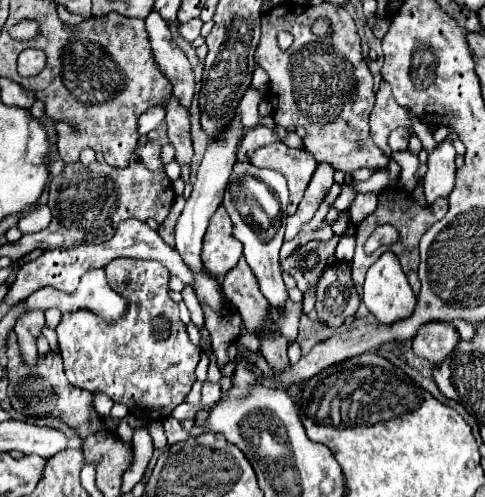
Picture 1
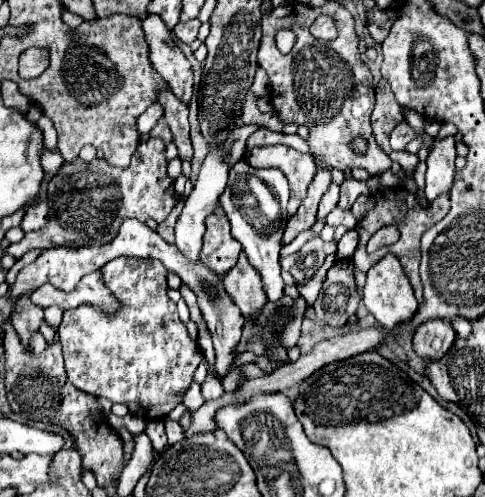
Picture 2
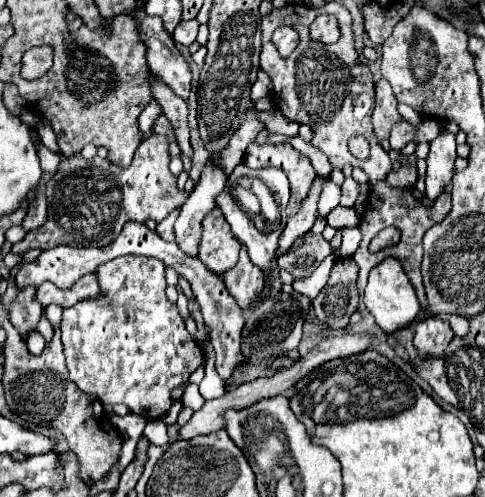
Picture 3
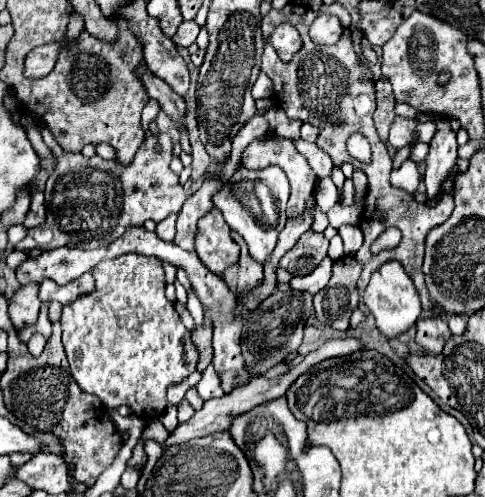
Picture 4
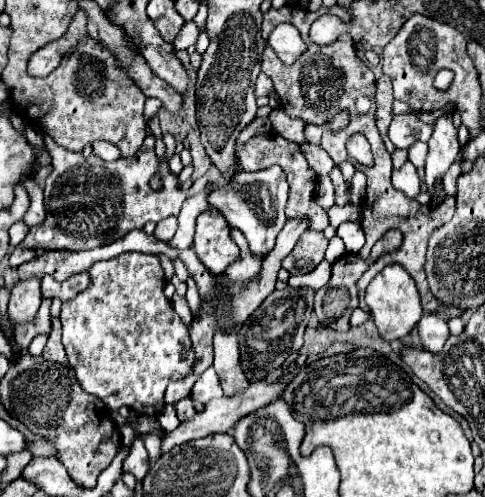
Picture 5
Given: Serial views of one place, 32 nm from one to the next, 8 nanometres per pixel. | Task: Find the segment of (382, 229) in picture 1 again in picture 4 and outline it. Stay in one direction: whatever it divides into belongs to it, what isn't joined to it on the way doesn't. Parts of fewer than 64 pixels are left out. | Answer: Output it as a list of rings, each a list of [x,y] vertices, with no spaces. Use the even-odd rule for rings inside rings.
[[[387,228],[372,242],[371,252],[378,254],[386,248],[394,248],[396,244],[400,244],[400,230],[398,228]]]

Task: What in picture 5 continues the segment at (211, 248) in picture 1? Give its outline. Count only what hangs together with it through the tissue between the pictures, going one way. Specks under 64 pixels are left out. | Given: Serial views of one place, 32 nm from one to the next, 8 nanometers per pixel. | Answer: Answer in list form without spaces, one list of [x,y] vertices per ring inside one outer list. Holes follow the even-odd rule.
[[[210,208],[196,220],[194,250],[200,262],[216,276],[238,260],[238,246],[230,238],[230,226],[216,208]]]

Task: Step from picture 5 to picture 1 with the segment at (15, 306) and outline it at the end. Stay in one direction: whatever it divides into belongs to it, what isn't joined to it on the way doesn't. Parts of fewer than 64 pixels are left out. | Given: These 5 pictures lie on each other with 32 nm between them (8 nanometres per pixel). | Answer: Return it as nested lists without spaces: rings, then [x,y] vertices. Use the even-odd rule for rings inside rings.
[[[28,312],[16,320],[14,332],[18,338],[20,354],[26,366],[36,366],[38,364],[38,350],[36,350],[36,340],[42,336],[44,328],[44,312]]]

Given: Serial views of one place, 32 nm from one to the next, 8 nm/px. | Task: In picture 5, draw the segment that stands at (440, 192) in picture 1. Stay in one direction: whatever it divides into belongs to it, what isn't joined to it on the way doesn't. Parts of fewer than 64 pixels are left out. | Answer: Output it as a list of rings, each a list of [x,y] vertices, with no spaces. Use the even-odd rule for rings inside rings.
[[[442,116],[434,124],[432,138],[428,140],[428,156],[426,156],[426,186],[428,192],[436,192],[438,180],[448,172],[448,168],[456,162],[460,152],[460,144],[456,138],[456,128],[452,126],[452,116]]]

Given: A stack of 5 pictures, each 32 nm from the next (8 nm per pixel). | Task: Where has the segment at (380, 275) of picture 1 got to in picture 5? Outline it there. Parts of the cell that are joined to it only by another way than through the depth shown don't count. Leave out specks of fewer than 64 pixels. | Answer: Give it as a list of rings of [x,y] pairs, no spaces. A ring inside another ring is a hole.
[[[388,264],[382,272],[378,272],[372,278],[372,282],[368,284],[364,300],[370,308],[370,314],[376,322],[376,328],[378,328],[380,336],[388,342],[406,336],[422,316],[420,294],[416,290],[416,284],[414,284],[412,276],[408,276],[408,272],[400,264]]]

